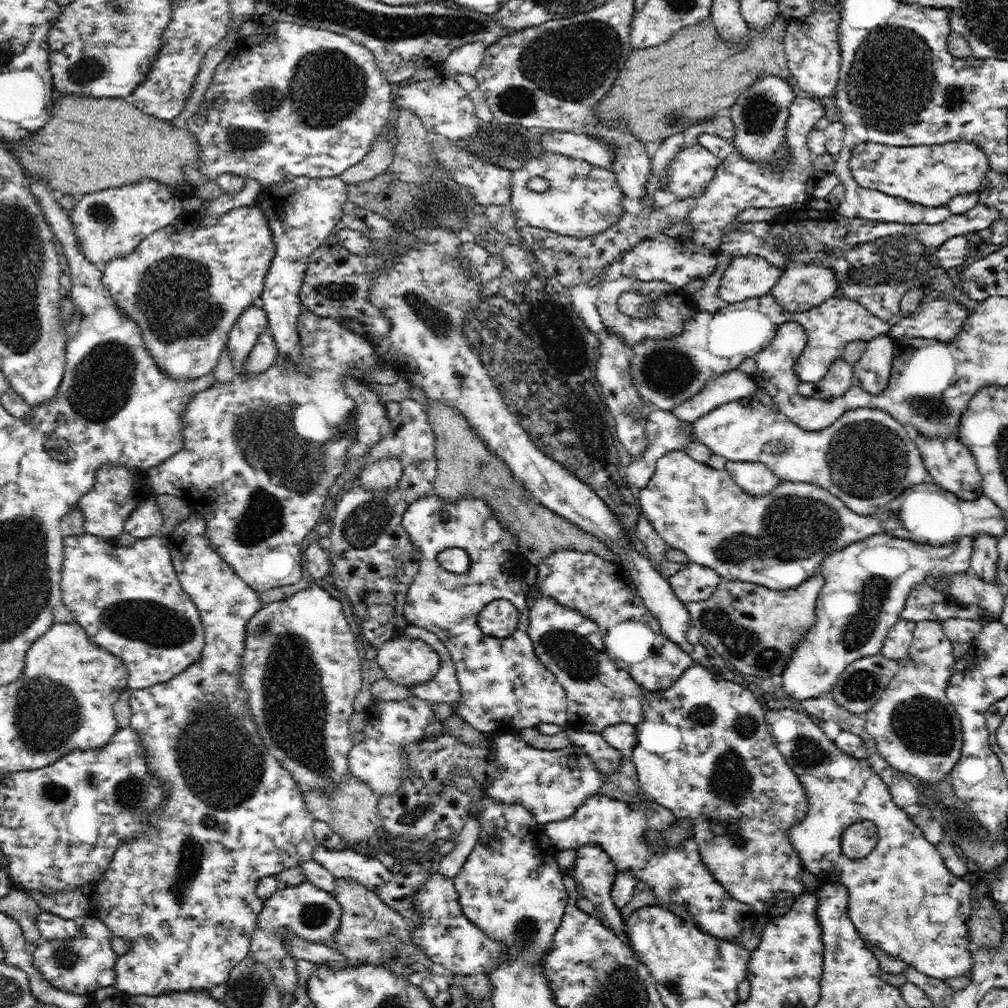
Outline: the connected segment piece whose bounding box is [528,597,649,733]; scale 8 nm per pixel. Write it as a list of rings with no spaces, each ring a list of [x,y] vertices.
[[[536,597],[529,607],[529,637],[533,651],[540,662],[556,675],[563,686],[567,698],[567,726],[577,731],[601,733],[607,726],[620,723],[637,725],[643,717],[643,700],[649,693],[639,685],[630,673],[617,665],[617,660],[607,653],[599,626],[590,617],[577,610],[562,606],[551,598]]]

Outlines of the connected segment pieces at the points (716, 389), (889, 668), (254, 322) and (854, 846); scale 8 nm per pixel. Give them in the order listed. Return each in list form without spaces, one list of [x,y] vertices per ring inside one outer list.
[[[739,369],[732,370],[728,374],[720,374],[706,381],[702,390],[699,390],[694,397],[678,404],[671,413],[681,421],[693,423],[722,404],[750,398],[756,387],[756,381],[752,376]]]
[[[881,653],[858,659],[842,671],[829,696],[852,714],[864,714],[880,700],[898,670],[897,661]]]
[[[248,306],[232,330],[230,330],[227,346],[239,377],[256,376],[256,372],[247,372],[246,358],[254,350],[258,337],[269,328],[267,313],[260,306]]]
[[[863,821],[848,826],[841,839],[841,848],[852,859],[864,858],[872,853],[878,840],[874,822]]]

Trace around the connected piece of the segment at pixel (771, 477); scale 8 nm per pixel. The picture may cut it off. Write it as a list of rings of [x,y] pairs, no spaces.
[[[727,460],[725,469],[735,480],[735,483],[748,494],[764,496],[783,483],[780,478],[760,462]]]

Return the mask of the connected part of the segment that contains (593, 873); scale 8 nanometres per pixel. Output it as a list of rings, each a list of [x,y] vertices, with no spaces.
[[[582,846],[575,851],[576,858],[571,869],[573,877],[582,885],[584,894],[594,904],[595,916],[610,931],[614,931],[625,943],[625,921],[611,897],[617,868],[602,846]]]

